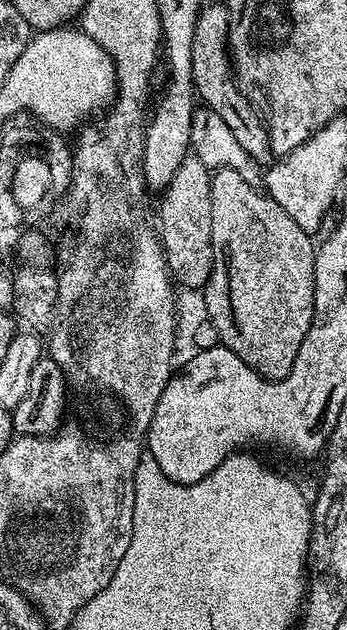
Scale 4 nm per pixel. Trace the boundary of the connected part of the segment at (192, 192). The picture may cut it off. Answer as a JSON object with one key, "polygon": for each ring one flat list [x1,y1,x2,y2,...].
{"polygon":[[189,155,179,164,178,171,171,177,161,194,160,225,158,236,167,259,168,270,173,280,190,289,205,288,213,271,213,205,211,170,208,170,196,156]]}

